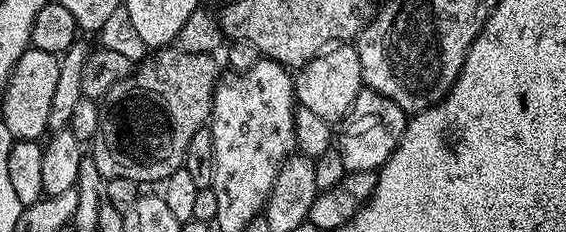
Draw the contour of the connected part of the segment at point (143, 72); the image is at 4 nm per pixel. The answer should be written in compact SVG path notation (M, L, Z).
M171 45L155 50L153 54L146 57L137 64L136 69L131 70L128 77L118 80L112 85L112 89L108 89L108 93L102 96L100 106L98 108L98 128L92 140L92 158L96 169L100 169L102 178L105 180L115 179L116 177L128 177L137 181L139 184L155 183L161 184L168 176L177 171L183 170L186 162L186 150L188 149L188 141L192 139L193 134L203 130L209 124L210 110L212 109L212 101L214 100L214 88L218 86L220 72L218 72L217 58L214 55L201 55L200 53L184 53L179 51L177 46Z

